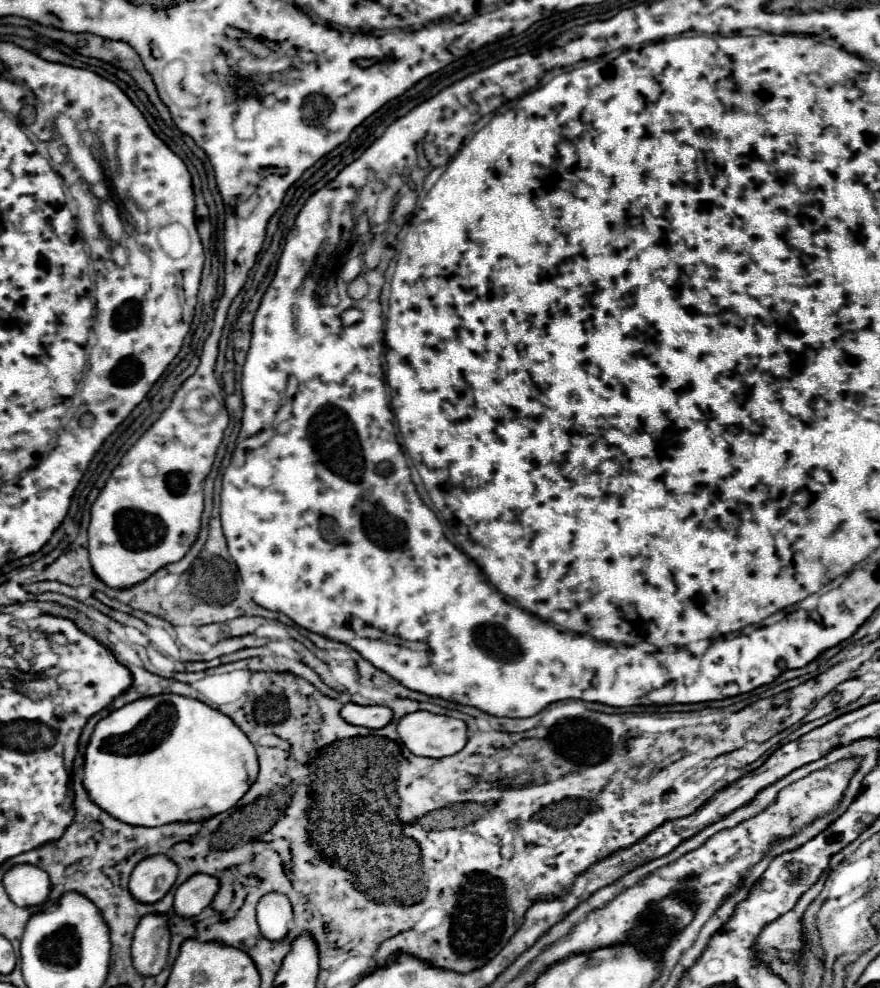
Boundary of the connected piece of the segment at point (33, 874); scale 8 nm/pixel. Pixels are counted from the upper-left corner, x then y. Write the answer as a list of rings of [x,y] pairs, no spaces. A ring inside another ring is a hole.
[[[15,864],[5,874],[3,886],[17,906],[37,906],[49,894],[49,876],[33,864]]]

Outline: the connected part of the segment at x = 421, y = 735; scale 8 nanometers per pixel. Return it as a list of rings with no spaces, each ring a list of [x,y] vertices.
[[[413,712],[403,716],[397,732],[401,742],[413,754],[429,758],[453,756],[465,748],[469,738],[463,720],[431,712]]]

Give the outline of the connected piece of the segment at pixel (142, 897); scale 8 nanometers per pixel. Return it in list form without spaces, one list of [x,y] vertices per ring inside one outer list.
[[[159,854],[159,856],[149,856],[141,860],[129,880],[129,890],[135,900],[139,902],[157,902],[161,900],[169,888],[175,884],[179,874],[177,864]]]

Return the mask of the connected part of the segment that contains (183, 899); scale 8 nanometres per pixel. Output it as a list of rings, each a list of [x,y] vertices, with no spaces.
[[[195,874],[191,876],[187,882],[183,882],[177,888],[177,896],[175,896],[175,912],[183,918],[191,918],[197,916],[201,910],[205,910],[215,894],[219,892],[219,880],[215,876],[207,876],[207,874]]]

